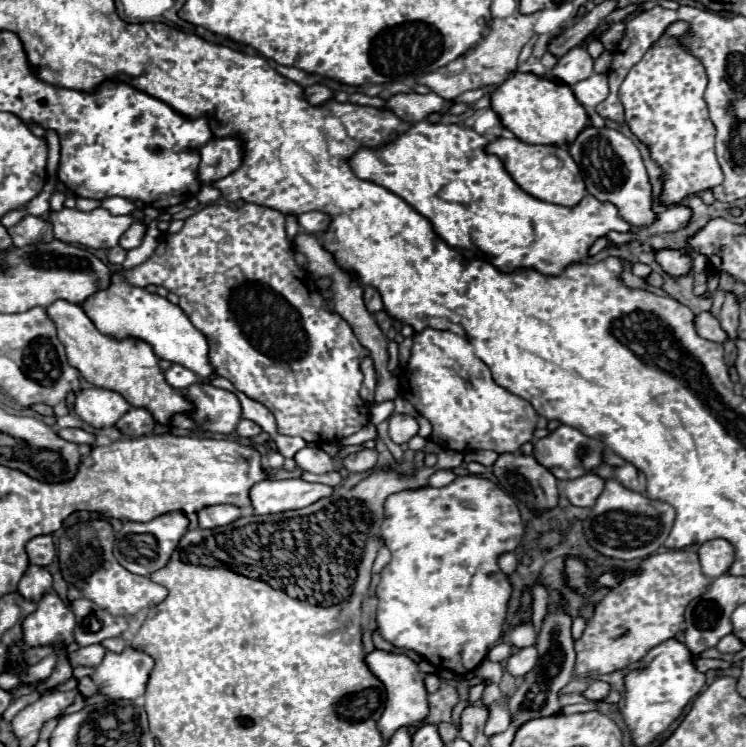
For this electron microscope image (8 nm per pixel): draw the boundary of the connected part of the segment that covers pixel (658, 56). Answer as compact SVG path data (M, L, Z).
M682 23L670 25L666 37L630 69L618 91L630 131L650 149L650 157L664 171L662 203L678 203L690 193L722 183L722 169L714 153L716 129L704 101L706 71L694 55L676 43L686 29L688 25Z

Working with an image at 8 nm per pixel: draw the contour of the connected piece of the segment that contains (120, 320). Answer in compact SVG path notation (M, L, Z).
M114 275L114 285L106 289L106 293L94 293L86 305L82 305L90 319L102 333L110 337L142 337L142 341L150 343L158 359L166 359L170 363L178 363L194 371L200 379L208 381L216 375L210 359L208 359L208 339L202 331L198 331L188 315L166 297L156 293L148 293L142 287L134 287L122 281L122 275Z

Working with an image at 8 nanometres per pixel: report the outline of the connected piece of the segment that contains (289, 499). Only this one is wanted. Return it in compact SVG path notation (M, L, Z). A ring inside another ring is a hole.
M266 479L254 485L254 489L250 491L250 499L258 515L268 515L290 509L304 509L332 493L334 487L322 483L308 483L304 479L286 479L286 481Z

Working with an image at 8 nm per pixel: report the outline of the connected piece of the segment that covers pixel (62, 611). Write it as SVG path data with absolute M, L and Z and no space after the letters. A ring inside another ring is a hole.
M54 591L40 597L38 609L24 619L22 627L28 647L52 645L56 641L70 645L74 641L74 613Z

